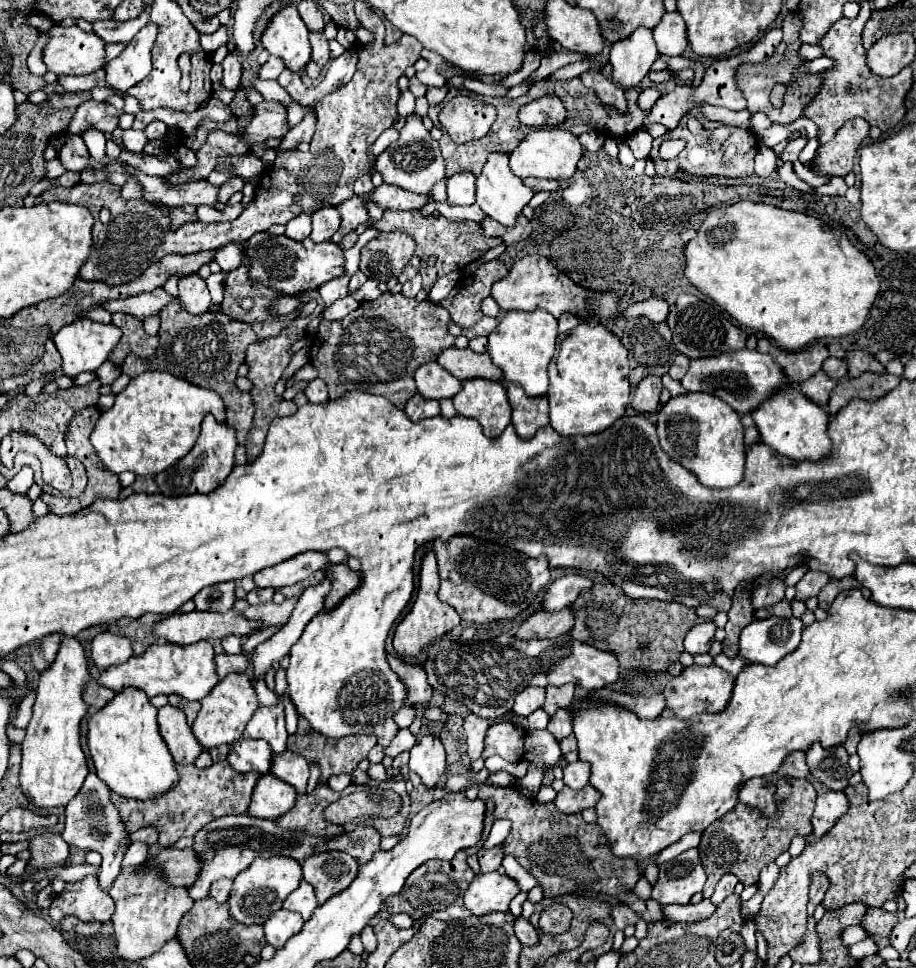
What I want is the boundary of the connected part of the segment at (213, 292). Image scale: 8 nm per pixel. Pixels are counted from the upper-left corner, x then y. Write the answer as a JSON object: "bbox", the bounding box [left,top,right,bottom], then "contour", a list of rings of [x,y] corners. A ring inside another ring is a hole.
{"bbox":[206,272,224,305],"contour":[[[221,272],[212,273],[206,280],[207,287],[209,289],[212,303],[220,305],[224,298],[224,277]]]}

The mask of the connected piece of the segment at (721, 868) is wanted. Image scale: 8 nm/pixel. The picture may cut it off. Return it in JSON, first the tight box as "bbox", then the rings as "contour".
{"bbox":[699,780,815,898],"contour":[[[789,780],[791,794],[783,801],[776,801],[777,818],[765,818],[757,808],[737,804],[731,812],[715,820],[705,832],[699,846],[703,856],[703,866],[707,870],[707,884],[703,888],[703,898],[709,898],[715,890],[715,884],[723,874],[735,874],[743,886],[751,886],[759,880],[759,872],[765,864],[775,862],[783,854],[795,836],[811,834],[811,814],[815,808],[815,788],[809,780]]]}

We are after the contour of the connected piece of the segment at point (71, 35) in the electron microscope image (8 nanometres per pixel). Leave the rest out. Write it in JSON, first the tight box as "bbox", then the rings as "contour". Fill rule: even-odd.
{"bbox":[43,26,107,76],"contour":[[[53,26],[51,40],[43,52],[47,68],[55,74],[85,76],[107,66],[105,40],[77,26]]]}

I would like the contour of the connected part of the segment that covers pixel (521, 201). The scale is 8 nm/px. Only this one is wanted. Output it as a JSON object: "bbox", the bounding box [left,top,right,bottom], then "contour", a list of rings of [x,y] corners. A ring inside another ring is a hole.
{"bbox":[477,152,533,226],"contour":[[[495,152],[495,156],[489,156],[487,164],[483,166],[481,176],[477,178],[477,204],[479,208],[493,220],[497,220],[503,226],[515,226],[517,216],[521,214],[521,210],[529,204],[529,200],[533,198],[533,190],[527,188],[521,178],[517,178],[511,168],[509,168],[509,156]]]}

